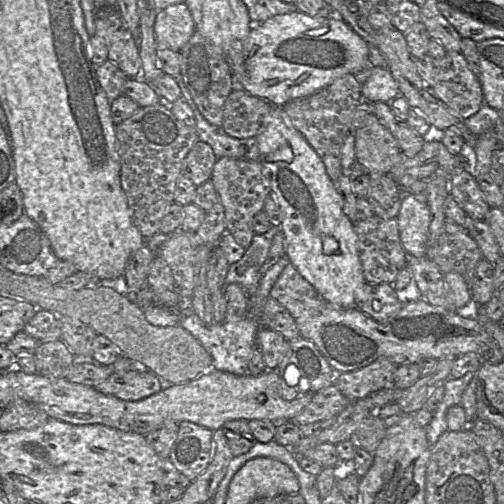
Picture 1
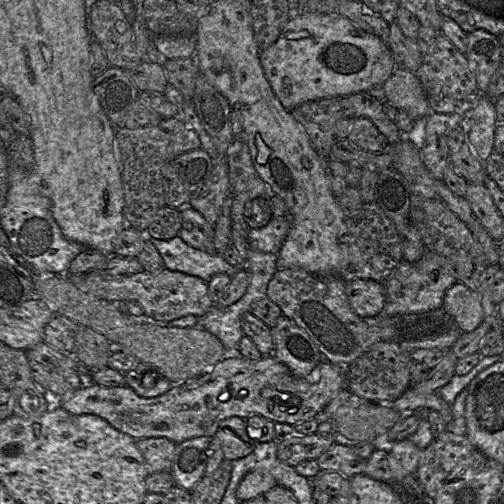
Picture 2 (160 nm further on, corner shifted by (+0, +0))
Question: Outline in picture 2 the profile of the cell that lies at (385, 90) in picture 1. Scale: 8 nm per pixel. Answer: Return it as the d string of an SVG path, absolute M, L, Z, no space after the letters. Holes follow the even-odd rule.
M397 69L383 84L385 100L399 110L404 110L411 119L429 116L431 109L424 89L414 73Z

